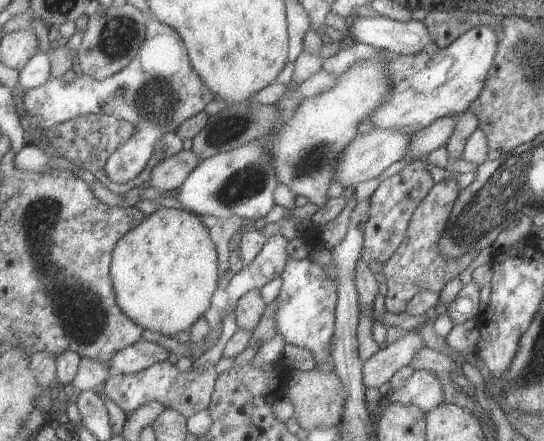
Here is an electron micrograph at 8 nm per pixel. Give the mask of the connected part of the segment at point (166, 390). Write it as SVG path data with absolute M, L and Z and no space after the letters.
M166 361L155 363L138 373L116 373L107 379L101 390L124 411L128 418L141 406L152 402L162 402L168 409L178 410L186 417L192 417L203 409L209 409L218 378L214 367L206 370L191 366L186 372L182 372L176 364L172 365Z

